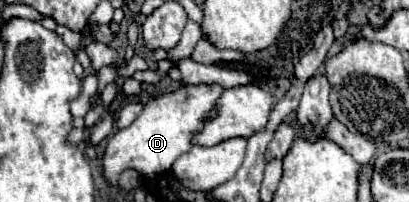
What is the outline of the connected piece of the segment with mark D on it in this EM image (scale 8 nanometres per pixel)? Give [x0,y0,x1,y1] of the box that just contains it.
[102,83,222,185]

